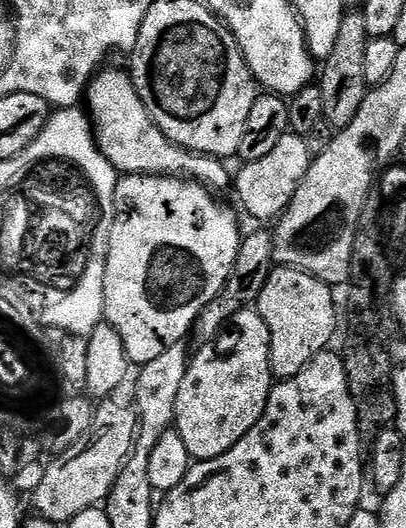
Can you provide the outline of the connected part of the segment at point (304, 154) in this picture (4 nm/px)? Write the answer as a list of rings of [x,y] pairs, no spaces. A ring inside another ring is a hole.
[[[290,130],[283,134],[283,138],[279,138],[278,144],[264,158],[242,163],[241,169],[235,172],[235,188],[237,184],[237,200],[245,207],[246,214],[257,220],[276,221],[295,198],[295,190],[299,190],[303,178],[307,178],[313,157],[308,150],[306,137],[296,136]]]

